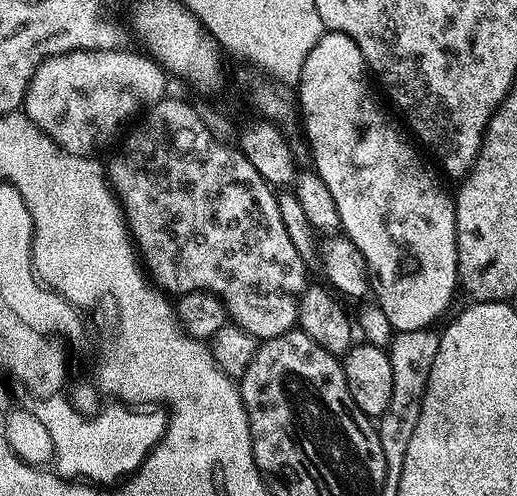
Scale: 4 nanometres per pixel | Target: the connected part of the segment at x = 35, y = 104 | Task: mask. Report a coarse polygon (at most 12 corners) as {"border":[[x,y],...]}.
{"border":[[77,51],[31,76],[22,111],[94,157],[168,95],[150,55]]}

